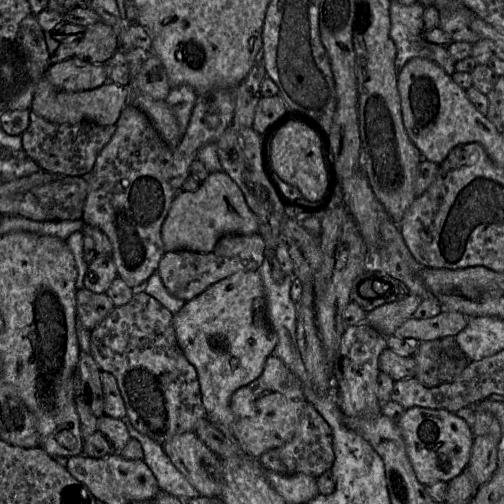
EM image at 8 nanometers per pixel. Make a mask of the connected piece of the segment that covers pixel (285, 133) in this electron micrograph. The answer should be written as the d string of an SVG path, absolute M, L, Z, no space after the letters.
M290 121L277 132L270 147L270 157L278 178L295 185L303 195L304 203L315 203L322 199L327 191L327 170L324 154L316 133L302 122Z

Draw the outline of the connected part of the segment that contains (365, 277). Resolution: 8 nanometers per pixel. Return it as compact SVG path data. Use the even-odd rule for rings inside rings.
M364 270L354 281L351 302L369 313L388 303L402 300L410 295L408 287L384 271Z

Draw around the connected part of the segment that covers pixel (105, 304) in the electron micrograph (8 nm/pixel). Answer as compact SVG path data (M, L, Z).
M86 288L76 292L77 321L81 327L92 331L115 308L106 293L94 293Z

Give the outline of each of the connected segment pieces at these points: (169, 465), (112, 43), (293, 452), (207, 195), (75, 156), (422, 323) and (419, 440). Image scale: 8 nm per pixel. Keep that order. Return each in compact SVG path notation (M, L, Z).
M128 416L122 421L125 422L129 435L142 445L144 452L143 461L154 474L161 491L182 500L200 497L199 492L175 467L160 444L138 432L131 424Z
M99 21L85 28L74 56L93 64L106 64L117 49L119 40L114 30L103 21Z
M307 402L293 437L284 445L265 452L259 460L266 471L285 476L305 474L318 478L331 470L334 459L332 429L316 408Z
M224 171L209 173L196 191L179 191L162 225L161 236L166 252L188 250L211 252L217 241L228 234L258 233L256 216L248 207L238 185Z
M31 109L29 126L21 134L22 151L33 160L41 170L61 176L84 176L96 162L97 156L110 141L116 125L100 126L91 122L77 124L52 123L37 115Z
M443 310L428 319L410 318L394 333L397 338L414 338L421 342L455 337L468 324L469 317L456 311Z
M413 407L406 409L396 424L405 442L414 473L424 486L436 482L449 483L466 469L471 457L474 435L466 421L455 413Z

